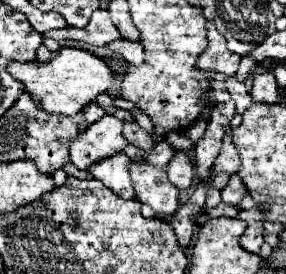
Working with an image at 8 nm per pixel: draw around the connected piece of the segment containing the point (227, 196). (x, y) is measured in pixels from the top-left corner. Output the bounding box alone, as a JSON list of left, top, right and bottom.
[222,174,246,206]

